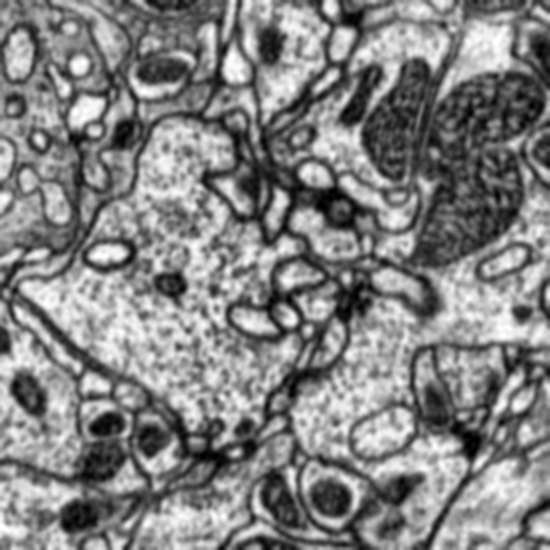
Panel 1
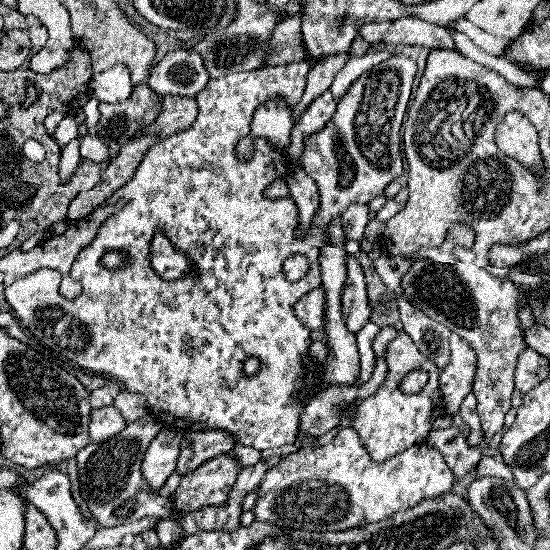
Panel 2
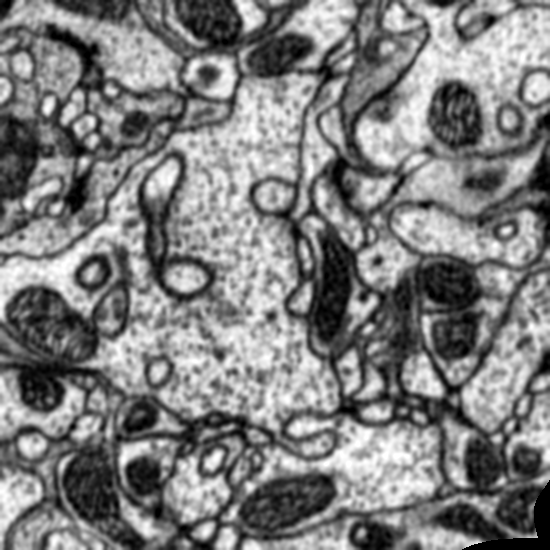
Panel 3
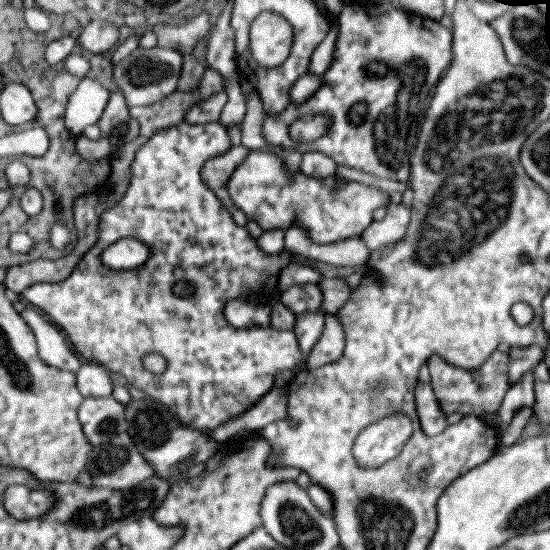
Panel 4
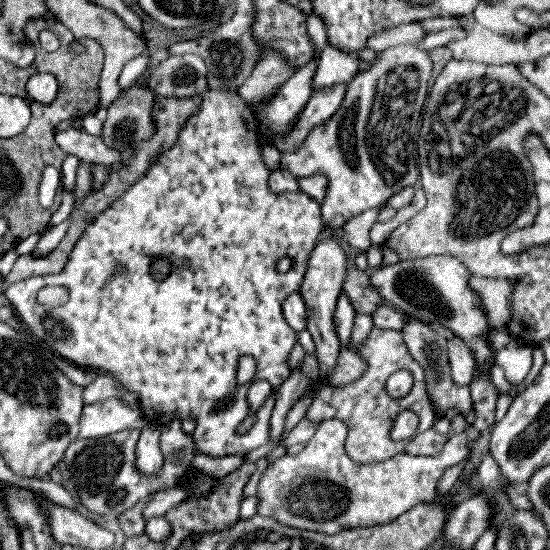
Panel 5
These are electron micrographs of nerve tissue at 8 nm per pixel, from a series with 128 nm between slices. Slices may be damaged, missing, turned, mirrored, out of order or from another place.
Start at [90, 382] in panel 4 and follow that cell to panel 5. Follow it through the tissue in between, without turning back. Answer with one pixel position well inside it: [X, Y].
[104, 388]

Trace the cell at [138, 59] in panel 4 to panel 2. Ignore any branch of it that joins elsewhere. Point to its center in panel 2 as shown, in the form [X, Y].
[183, 73]

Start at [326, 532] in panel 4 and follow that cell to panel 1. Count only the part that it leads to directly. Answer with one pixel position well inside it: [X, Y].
[276, 499]

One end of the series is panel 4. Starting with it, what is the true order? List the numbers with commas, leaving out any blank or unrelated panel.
4, 1, 5, 2, 3

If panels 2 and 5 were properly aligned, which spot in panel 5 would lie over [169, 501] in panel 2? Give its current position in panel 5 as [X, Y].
[158, 499]

